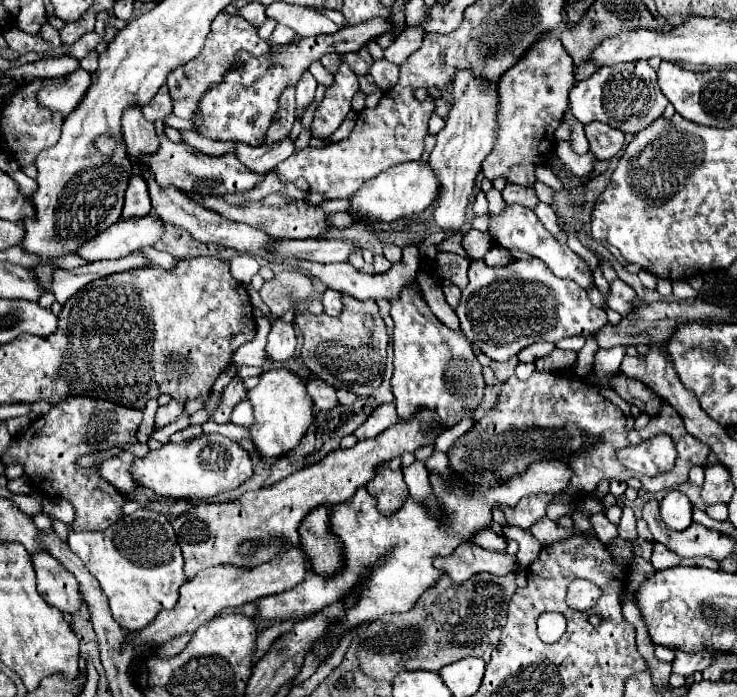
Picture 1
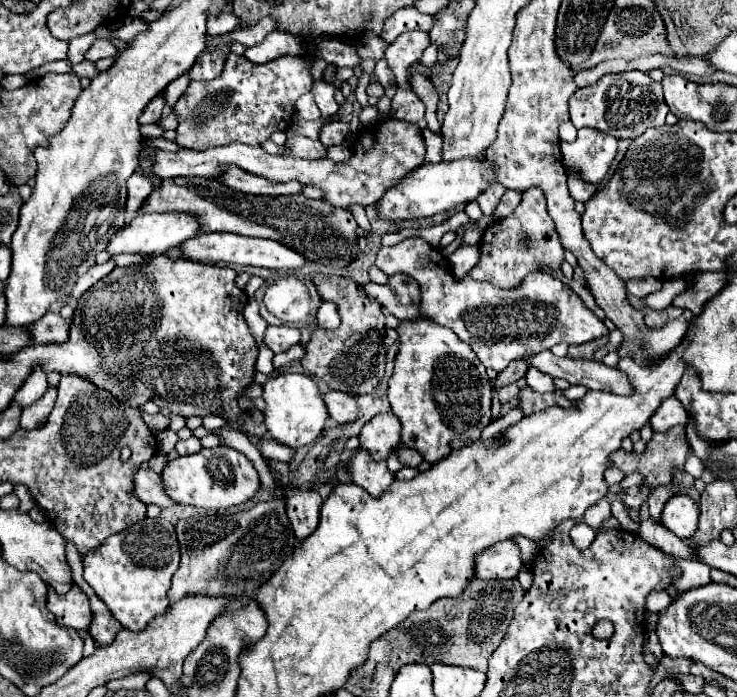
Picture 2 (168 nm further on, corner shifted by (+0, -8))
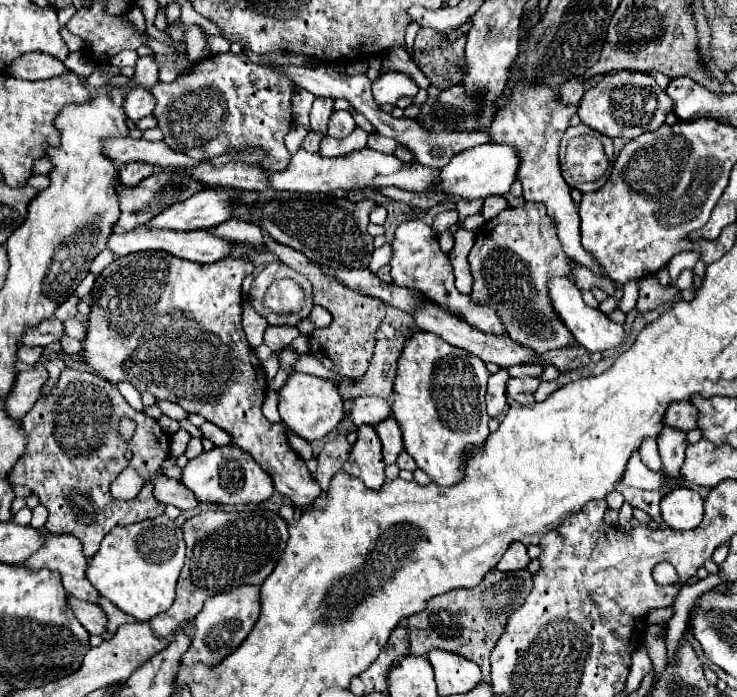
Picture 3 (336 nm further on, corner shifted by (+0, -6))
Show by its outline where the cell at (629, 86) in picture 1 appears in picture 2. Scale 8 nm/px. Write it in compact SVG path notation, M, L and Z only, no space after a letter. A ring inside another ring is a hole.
M627 71L627 73L611 73L599 79L599 83L577 89L569 101L571 123L581 127L593 127L617 139L637 139L649 127L665 125L665 115L669 107L663 101L661 83L653 81L643 71Z

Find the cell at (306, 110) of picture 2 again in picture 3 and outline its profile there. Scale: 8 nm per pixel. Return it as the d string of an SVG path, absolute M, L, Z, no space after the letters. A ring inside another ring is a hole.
M315 97L311 109L311 131L327 135L327 121L333 113L333 99L329 97Z

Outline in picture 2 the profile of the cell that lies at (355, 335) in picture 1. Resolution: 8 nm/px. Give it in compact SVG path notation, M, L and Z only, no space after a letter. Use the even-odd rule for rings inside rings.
M317 275L315 277L317 291L321 299L333 301L341 315L341 325L335 331L315 329L311 333L309 343L305 345L305 355L301 365L307 375L317 377L329 385L329 389L345 391L349 395L367 395L371 393L377 383L383 379L385 373L385 323L381 305L373 299L365 299L361 295L361 287L355 285L351 279L337 277L337 275Z

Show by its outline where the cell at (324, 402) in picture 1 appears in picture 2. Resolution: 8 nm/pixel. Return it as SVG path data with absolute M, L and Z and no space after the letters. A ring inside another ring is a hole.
M327 391L323 395L323 401L327 405L329 417L335 423L351 423L359 415L359 407L353 395L343 393L343 391Z

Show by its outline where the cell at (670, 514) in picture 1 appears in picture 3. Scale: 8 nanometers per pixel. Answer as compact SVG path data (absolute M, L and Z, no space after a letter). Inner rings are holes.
M677 487L663 497L661 515L671 529L695 529L703 519L703 499L693 489Z

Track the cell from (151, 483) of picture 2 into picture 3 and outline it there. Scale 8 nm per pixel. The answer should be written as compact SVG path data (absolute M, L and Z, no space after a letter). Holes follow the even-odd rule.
M161 475L161 477L153 479L153 485L155 485L155 497L165 505L175 505L183 511L195 509L199 505L195 495L189 493L189 489L181 481Z

